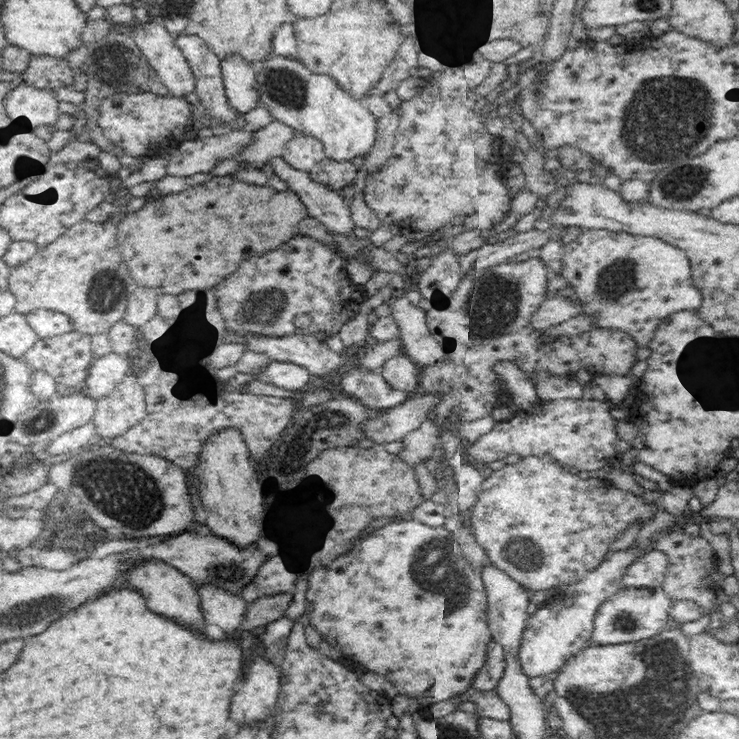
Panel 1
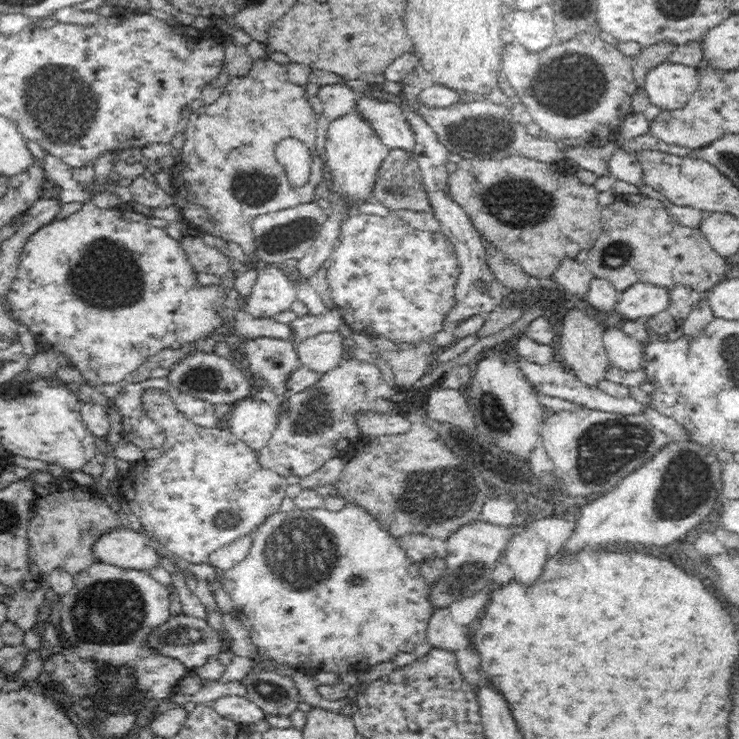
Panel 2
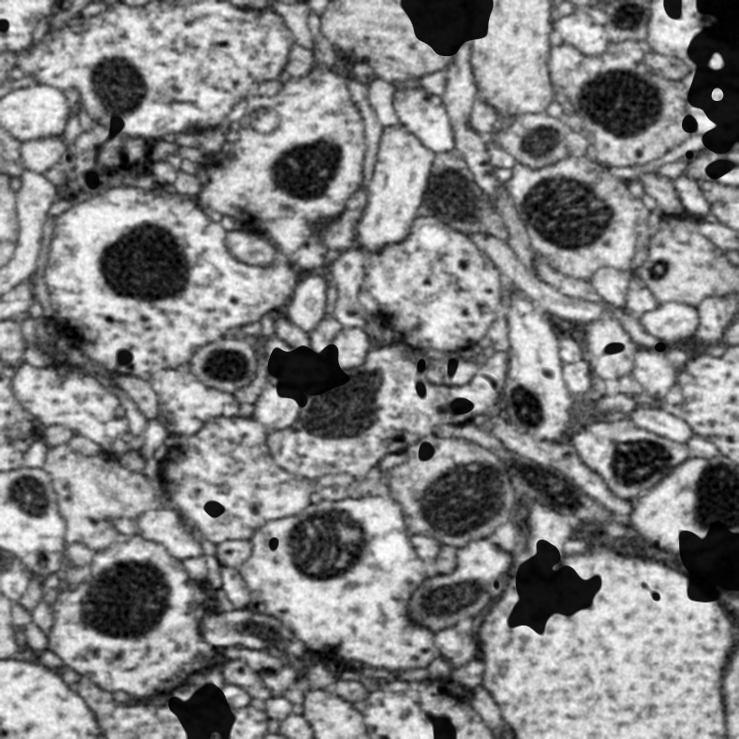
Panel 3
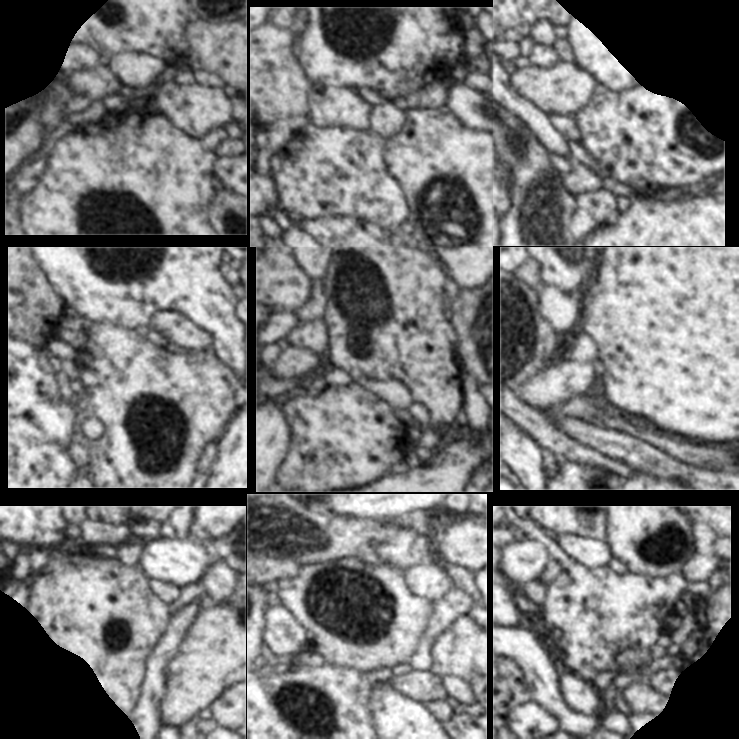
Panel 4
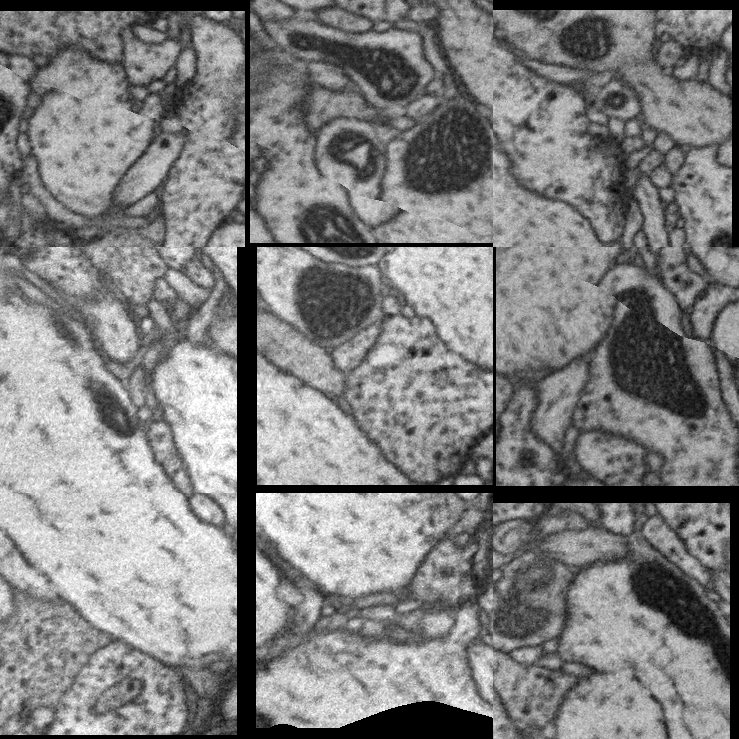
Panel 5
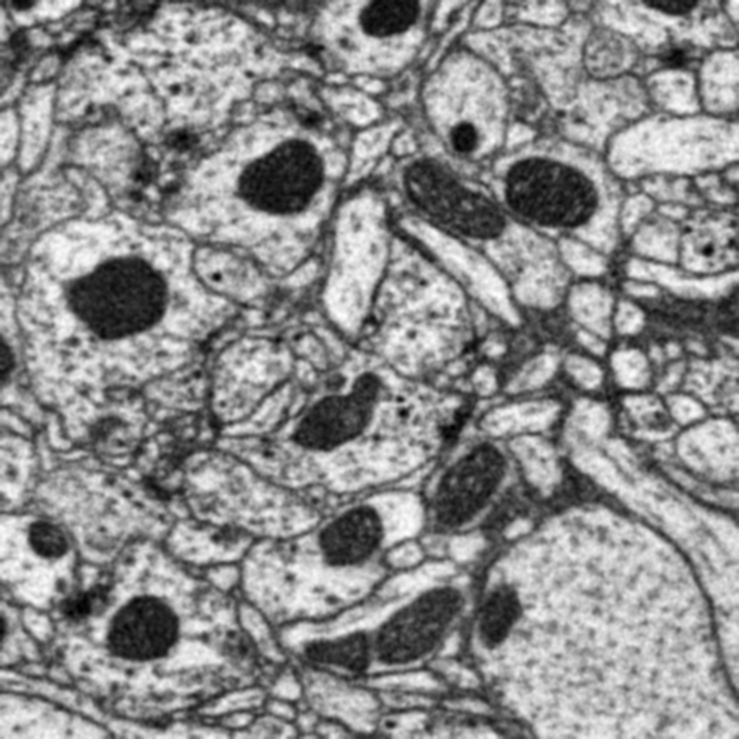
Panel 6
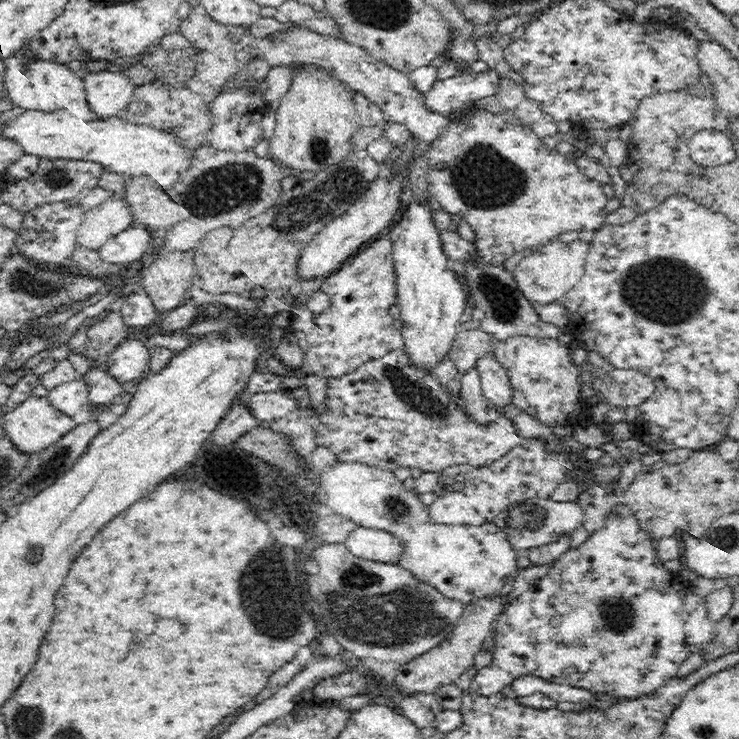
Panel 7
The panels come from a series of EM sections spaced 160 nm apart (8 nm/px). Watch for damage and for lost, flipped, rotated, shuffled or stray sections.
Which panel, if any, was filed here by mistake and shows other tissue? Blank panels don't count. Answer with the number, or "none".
5

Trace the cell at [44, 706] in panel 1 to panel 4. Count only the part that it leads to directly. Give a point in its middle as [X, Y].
[710, 315]

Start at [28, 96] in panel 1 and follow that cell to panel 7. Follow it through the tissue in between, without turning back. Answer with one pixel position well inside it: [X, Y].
[107, 93]

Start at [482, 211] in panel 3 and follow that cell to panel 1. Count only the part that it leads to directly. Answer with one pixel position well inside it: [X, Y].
[337, 177]

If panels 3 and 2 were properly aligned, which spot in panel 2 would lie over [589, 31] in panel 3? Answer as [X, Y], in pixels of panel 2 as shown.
[529, 16]

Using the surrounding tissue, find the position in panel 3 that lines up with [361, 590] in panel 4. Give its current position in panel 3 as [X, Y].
[567, 224]

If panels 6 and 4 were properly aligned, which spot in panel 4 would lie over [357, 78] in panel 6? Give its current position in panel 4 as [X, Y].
[133, 574]

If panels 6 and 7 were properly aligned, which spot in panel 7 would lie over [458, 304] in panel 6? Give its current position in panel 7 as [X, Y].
[317, 304]

